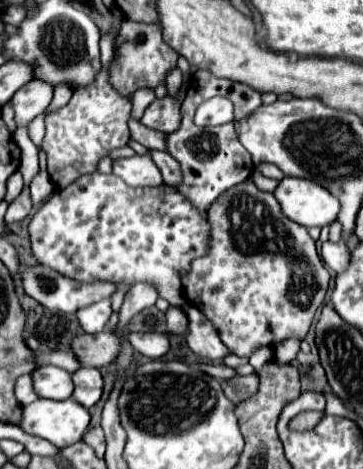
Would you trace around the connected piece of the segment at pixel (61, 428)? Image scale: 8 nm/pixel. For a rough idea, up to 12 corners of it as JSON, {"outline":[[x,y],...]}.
{"outline":[[37,399],[19,427],[59,449],[81,441],[89,411],[75,399]]}

